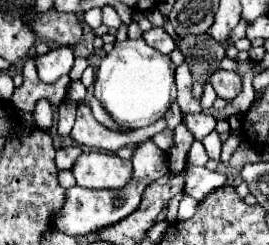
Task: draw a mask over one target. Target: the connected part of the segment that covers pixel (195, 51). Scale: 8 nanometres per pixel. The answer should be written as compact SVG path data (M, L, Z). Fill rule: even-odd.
M242 20L234 30L234 36L220 44L216 42L214 38L210 38L208 34L200 34L200 36L184 36L182 42L178 44L178 48L186 54L186 64L190 66L190 72L194 76L194 90L192 94L202 94L202 84L200 84L200 78L202 74L206 72L212 72L216 70L216 66L220 64L220 60L224 58L224 50L228 46L232 46L236 42L238 36L246 36L246 28L248 28L248 22Z

